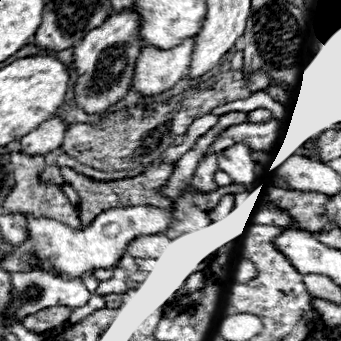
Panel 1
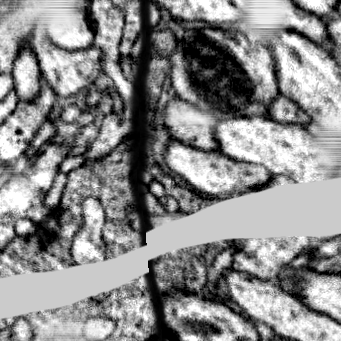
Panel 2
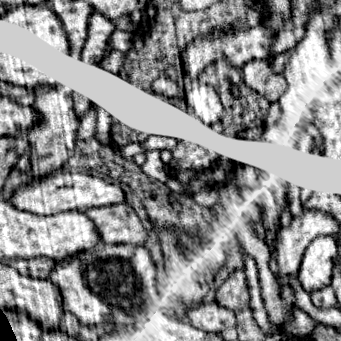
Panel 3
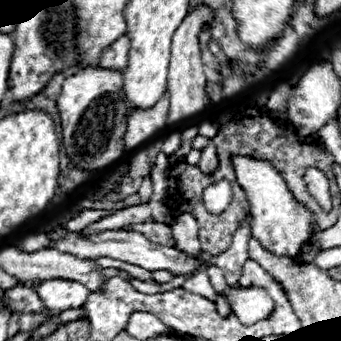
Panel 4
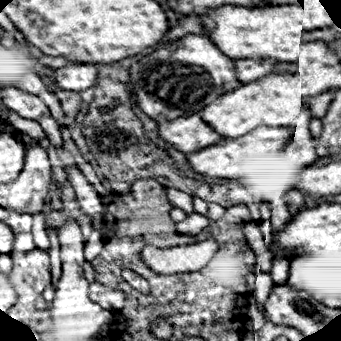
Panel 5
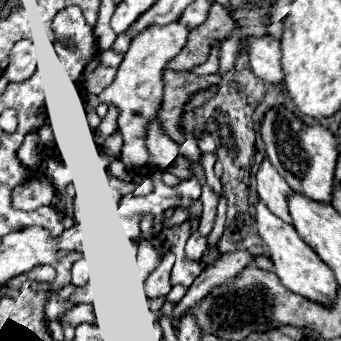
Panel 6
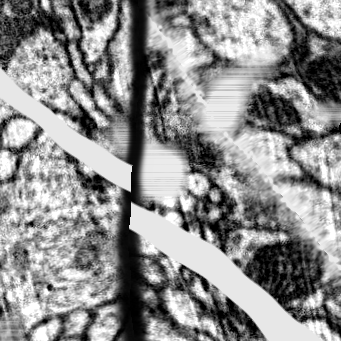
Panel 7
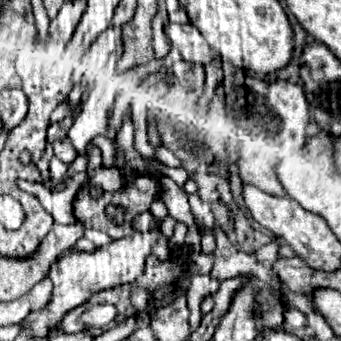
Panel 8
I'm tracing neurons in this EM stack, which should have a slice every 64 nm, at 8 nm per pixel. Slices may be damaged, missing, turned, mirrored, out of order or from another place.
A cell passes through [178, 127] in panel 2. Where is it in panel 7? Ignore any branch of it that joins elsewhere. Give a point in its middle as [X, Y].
[269, 146]

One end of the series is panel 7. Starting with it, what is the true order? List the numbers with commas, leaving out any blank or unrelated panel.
7, 1, 6, 8, 4, 3, 5, 2

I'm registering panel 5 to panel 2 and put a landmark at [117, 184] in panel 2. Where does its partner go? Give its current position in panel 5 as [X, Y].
[130, 249]

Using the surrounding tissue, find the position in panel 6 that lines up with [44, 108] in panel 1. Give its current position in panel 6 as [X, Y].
[294, 85]

